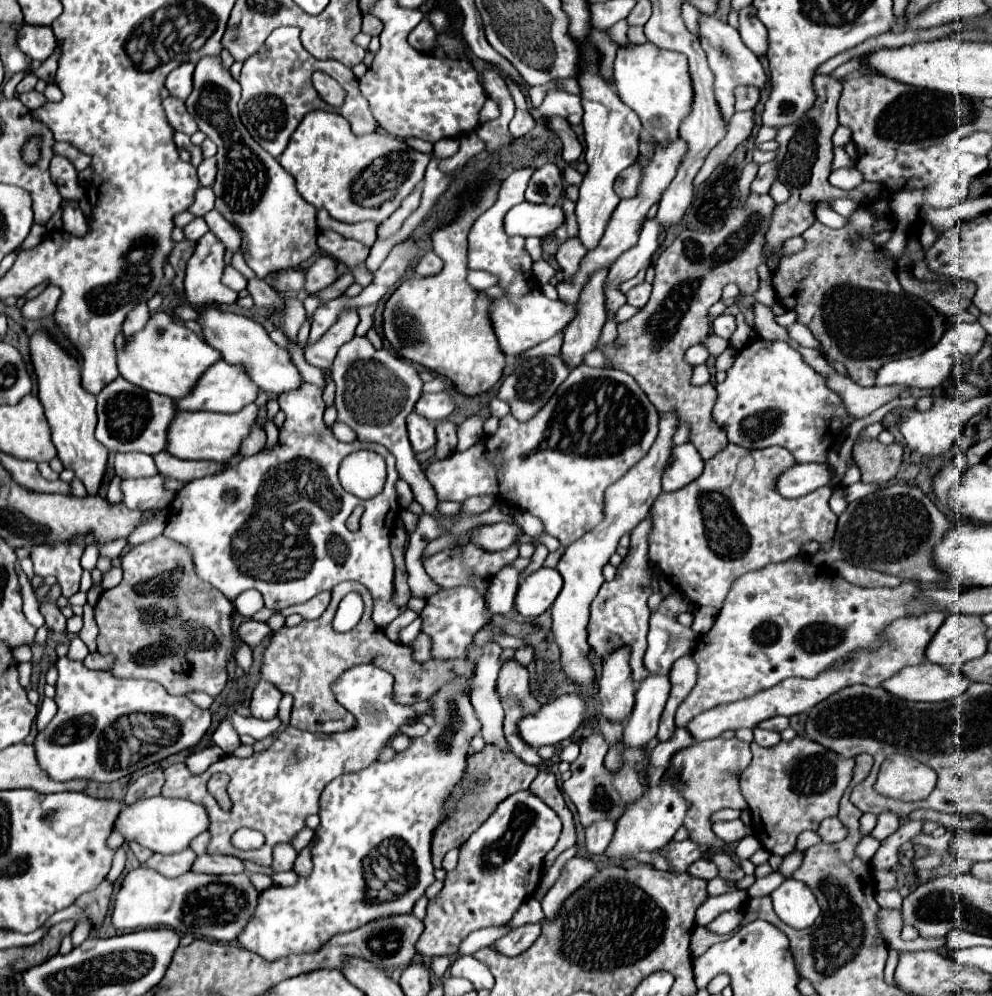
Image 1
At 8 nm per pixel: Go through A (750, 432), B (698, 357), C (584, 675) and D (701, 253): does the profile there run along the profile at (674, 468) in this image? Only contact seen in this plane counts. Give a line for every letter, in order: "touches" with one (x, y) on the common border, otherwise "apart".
A: apart
B: apart
C: touches (665, 468)
D: touches (697, 450)

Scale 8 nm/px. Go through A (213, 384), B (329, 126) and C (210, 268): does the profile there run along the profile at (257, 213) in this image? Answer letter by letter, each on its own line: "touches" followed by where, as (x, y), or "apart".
A: apart
B: touches (296, 185)
C: apart

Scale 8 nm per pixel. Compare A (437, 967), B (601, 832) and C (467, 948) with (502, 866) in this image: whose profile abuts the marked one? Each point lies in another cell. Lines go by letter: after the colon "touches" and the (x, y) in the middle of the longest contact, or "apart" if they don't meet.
A: touches (441, 955)
B: apart
C: touches (477, 930)

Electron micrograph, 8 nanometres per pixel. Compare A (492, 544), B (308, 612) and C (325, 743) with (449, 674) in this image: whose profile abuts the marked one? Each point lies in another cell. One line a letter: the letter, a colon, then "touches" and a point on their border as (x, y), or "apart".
A: apart
B: touches (323, 612)
C: touches (348, 709)

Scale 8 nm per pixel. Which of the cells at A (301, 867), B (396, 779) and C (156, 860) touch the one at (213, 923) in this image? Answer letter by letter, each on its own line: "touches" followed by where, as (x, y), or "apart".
A: apart
B: touches (250, 917)
C: touches (163, 874)

